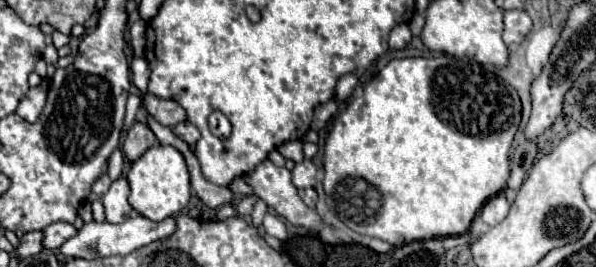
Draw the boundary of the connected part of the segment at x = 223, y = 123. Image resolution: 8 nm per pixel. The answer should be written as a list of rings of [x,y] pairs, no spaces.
[[[213,112],[208,118],[210,131],[221,139],[226,139],[231,133],[231,124],[226,116],[219,112]]]

